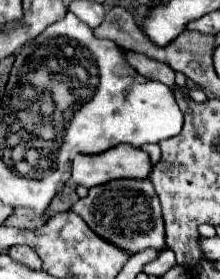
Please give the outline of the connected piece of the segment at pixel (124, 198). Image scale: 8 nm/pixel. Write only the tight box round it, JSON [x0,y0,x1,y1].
[72,177,164,253]

